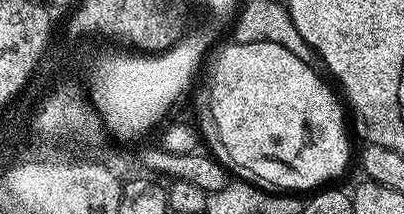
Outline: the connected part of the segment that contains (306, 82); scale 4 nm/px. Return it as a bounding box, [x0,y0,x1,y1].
[210,42,351,193]

